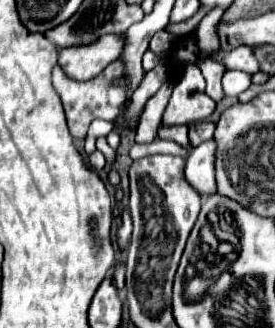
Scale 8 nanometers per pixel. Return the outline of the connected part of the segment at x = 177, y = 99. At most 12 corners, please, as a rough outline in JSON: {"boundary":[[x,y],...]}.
{"boundary":[[189,65],[165,109],[164,125],[205,121],[215,103]]}

